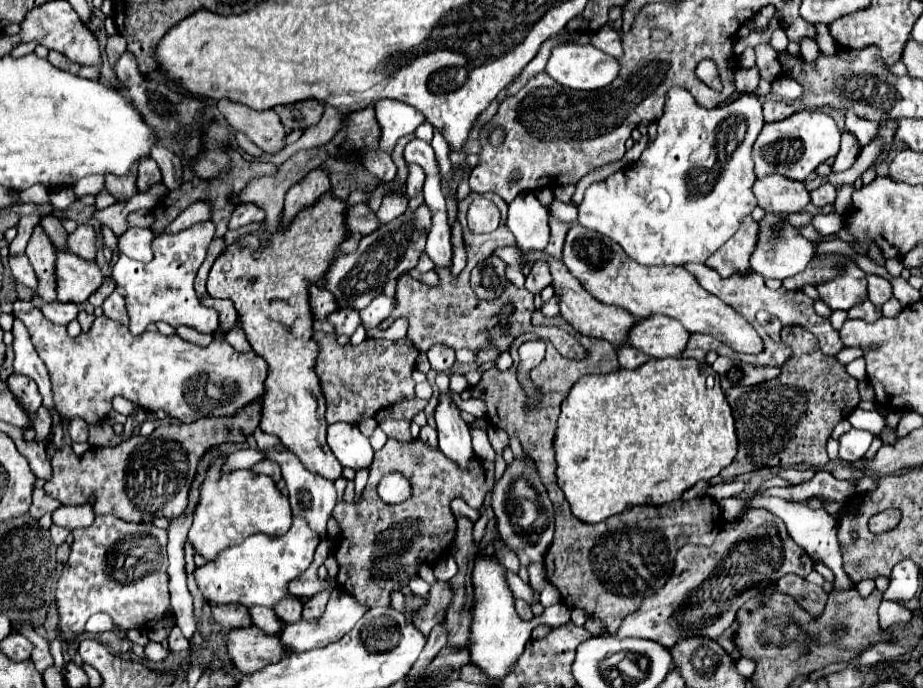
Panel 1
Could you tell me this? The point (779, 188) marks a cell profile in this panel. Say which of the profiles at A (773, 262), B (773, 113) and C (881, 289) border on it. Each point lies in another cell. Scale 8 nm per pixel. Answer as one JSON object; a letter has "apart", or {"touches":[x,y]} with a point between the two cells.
{"A":{"touches":[774,213]},"B":"apart","C":"apart"}

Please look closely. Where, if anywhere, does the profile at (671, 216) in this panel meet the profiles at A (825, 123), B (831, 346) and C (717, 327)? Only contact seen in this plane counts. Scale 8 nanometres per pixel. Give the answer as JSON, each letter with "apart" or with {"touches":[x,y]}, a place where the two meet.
{"A":{"touches":[751,152]},"B":{"touches":[694,262]},"C":{"touches":[624,249]}}

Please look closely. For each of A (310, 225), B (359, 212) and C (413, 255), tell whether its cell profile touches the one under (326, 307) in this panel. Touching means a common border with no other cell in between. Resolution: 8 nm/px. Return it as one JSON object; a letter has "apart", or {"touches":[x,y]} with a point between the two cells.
{"A":{"touches":[309,297]},"B":"apart","C":{"touches":[333,296]}}

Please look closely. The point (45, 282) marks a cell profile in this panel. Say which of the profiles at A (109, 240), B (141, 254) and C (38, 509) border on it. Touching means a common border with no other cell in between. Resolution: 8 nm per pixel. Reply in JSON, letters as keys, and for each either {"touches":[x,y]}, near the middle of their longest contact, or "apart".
{"A":"apart","B":"apart","C":"apart"}

